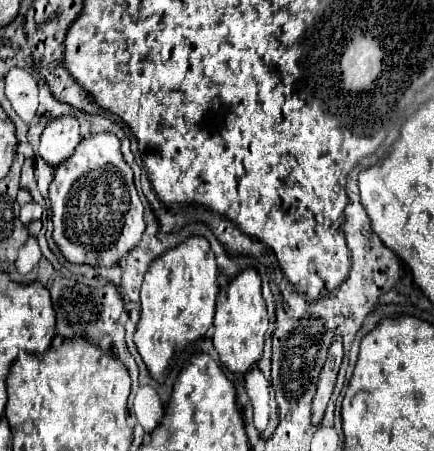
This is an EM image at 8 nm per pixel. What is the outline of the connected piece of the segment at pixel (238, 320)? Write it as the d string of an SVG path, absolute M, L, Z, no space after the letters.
M246 268L234 280L230 280L228 288L220 290L216 300L216 316L214 316L214 334L212 342L222 360L222 364L234 374L250 372L264 350L264 334L268 330L268 314L266 304L260 290L260 276L254 268Z

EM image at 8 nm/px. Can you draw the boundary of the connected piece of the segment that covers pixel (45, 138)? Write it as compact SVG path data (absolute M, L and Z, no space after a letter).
M60 116L54 118L40 136L40 156L46 160L46 164L58 166L62 160L74 154L76 146L80 144L80 124L74 116Z

